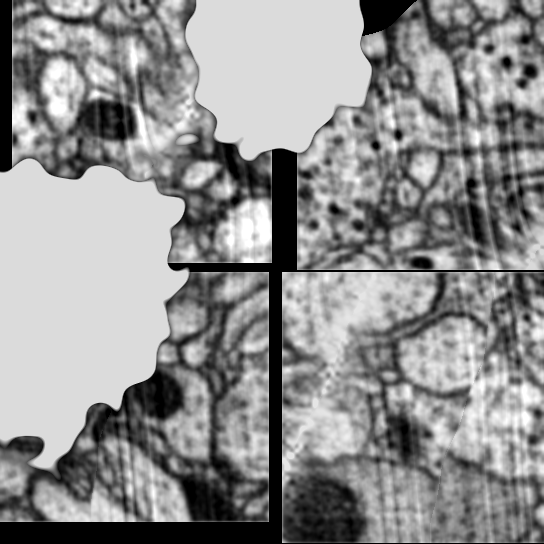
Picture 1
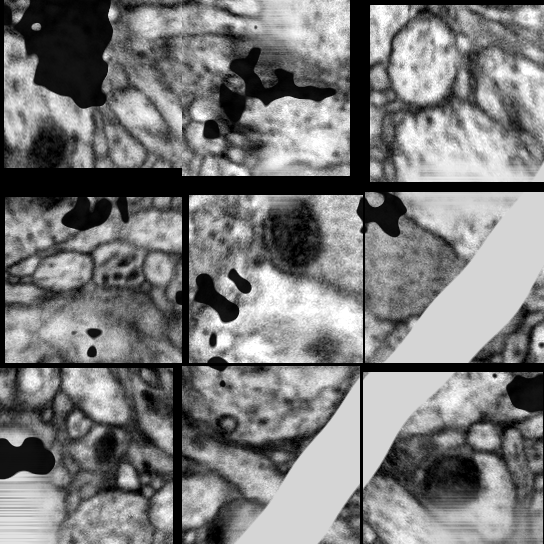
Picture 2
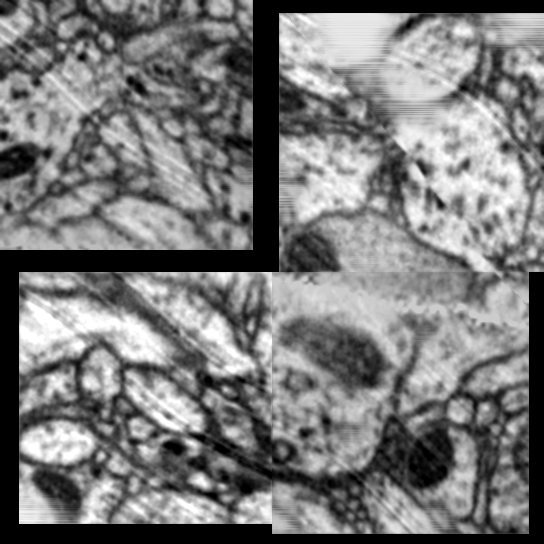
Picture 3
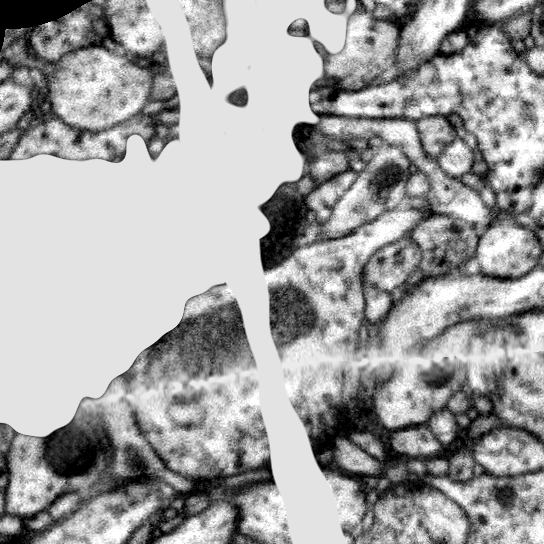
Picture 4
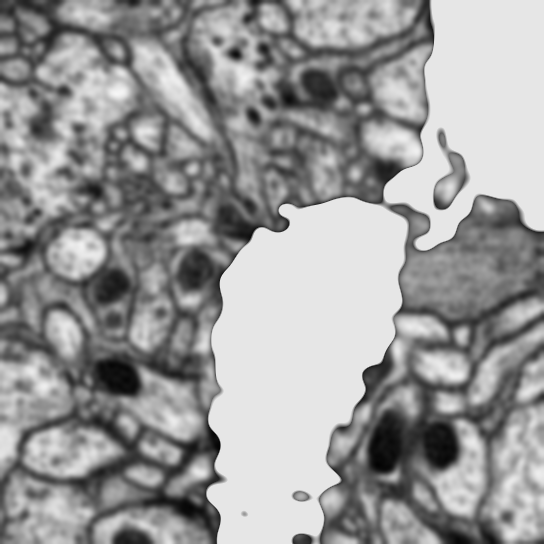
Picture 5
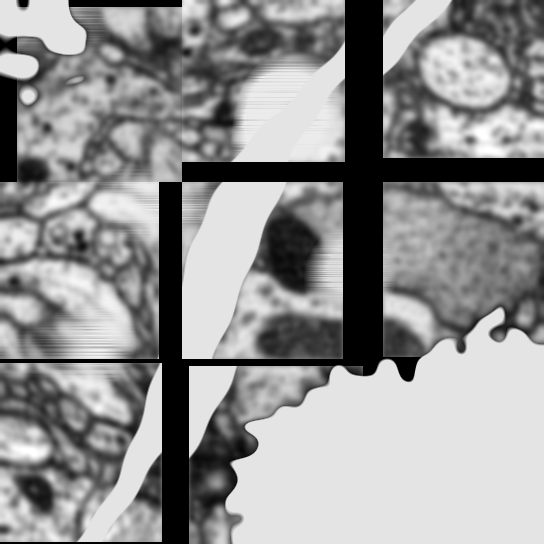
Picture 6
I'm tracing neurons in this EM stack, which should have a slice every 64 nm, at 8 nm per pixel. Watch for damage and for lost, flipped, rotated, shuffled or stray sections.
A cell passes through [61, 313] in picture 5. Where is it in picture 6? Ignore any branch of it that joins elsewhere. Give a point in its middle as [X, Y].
[0, 342]

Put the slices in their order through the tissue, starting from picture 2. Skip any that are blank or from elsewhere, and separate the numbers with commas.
2, 3, 6, 4, 1, 5

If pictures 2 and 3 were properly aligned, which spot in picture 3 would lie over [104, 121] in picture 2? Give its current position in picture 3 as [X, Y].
[84, 139]

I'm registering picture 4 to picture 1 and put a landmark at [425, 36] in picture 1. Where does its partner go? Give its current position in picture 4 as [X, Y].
[426, 7]

